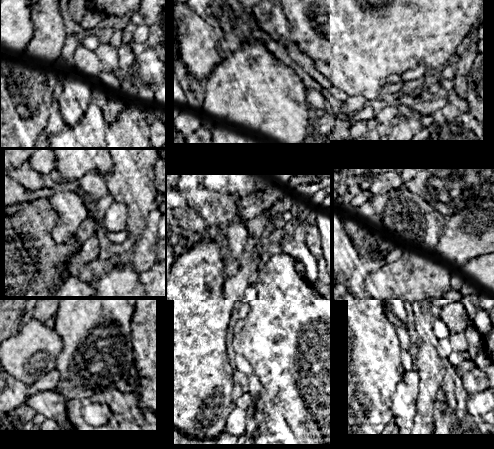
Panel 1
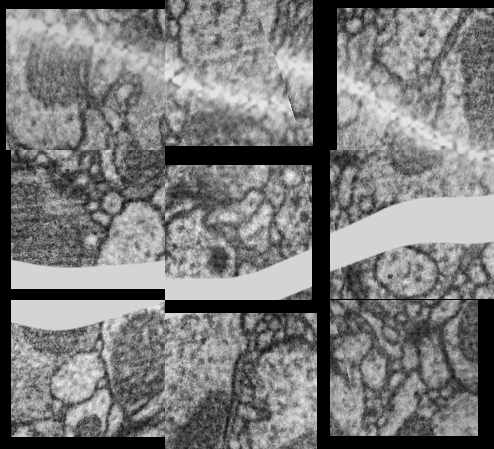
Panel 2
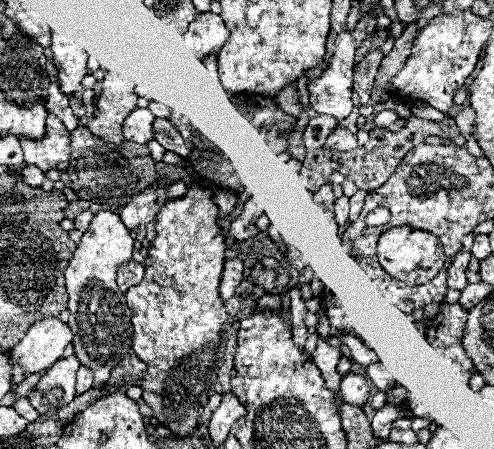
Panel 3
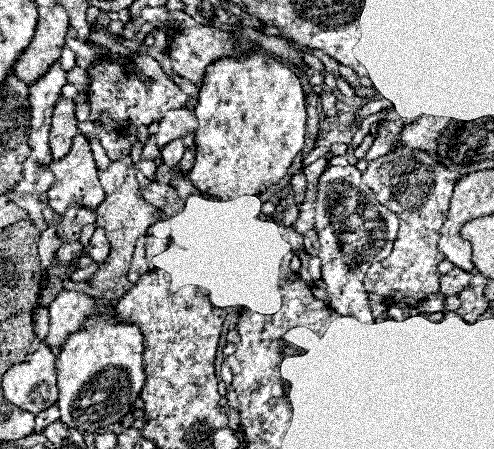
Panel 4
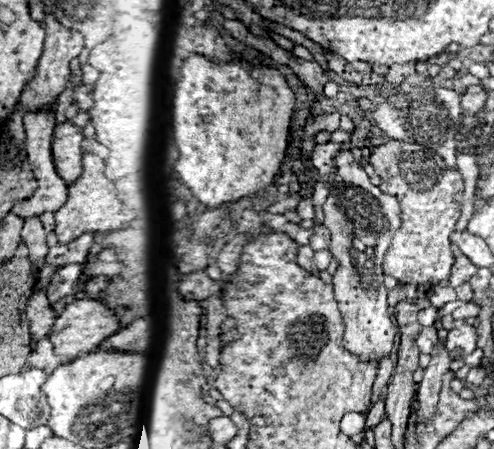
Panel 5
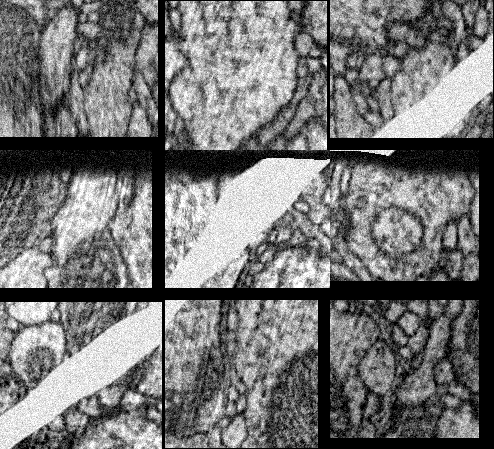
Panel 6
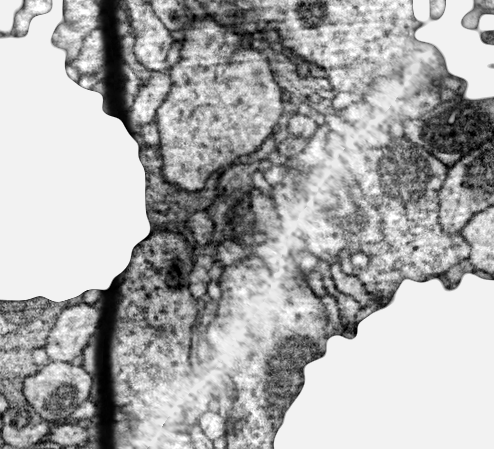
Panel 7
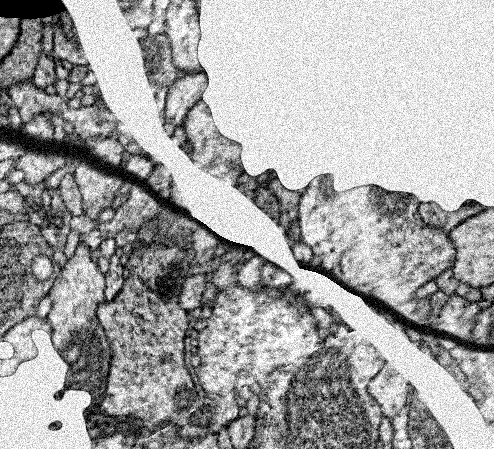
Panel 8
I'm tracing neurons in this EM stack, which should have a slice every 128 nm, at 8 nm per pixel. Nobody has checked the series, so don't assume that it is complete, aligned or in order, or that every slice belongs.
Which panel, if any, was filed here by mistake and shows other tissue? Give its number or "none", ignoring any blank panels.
none

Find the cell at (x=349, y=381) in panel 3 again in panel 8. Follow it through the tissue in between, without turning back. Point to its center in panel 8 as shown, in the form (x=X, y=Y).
(x=391, y=386)

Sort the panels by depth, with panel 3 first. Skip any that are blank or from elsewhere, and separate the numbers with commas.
3, 2, 6, 8, 7, 1, 4, 5

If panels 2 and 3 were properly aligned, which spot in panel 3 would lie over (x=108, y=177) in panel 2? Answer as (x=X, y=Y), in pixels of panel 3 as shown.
(x=72, y=198)

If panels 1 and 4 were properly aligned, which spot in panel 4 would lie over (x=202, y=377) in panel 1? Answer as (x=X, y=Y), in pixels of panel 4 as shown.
(x=189, y=393)

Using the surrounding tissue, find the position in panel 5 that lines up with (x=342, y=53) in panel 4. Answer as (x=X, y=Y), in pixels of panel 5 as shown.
(x=335, y=41)

